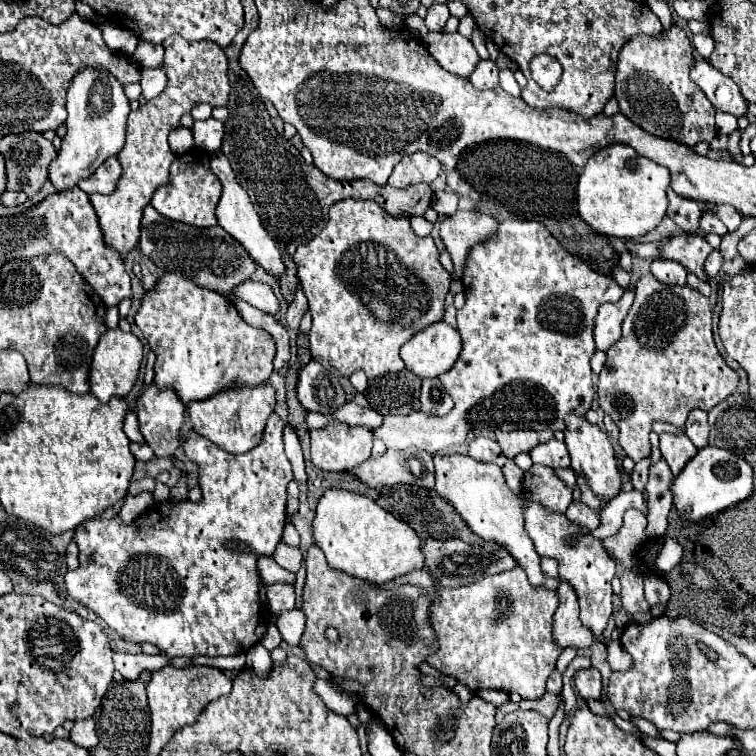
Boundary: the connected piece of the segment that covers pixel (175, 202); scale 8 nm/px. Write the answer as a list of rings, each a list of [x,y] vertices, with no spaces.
[[[192,148],[182,156],[176,156],[176,160],[172,162],[170,168],[170,180],[166,186],[160,186],[154,196],[152,196],[152,208],[176,222],[184,222],[184,224],[192,224],[198,228],[206,228],[206,226],[214,226],[216,224],[216,204],[220,198],[220,180],[216,178],[216,174],[210,168],[210,154],[206,150],[200,148]]]

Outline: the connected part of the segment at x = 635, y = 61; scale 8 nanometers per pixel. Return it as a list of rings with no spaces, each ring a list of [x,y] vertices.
[[[678,24],[670,26],[670,30],[662,30],[658,36],[630,38],[622,46],[616,64],[614,98],[620,104],[620,112],[646,132],[682,142],[690,148],[702,140],[712,142],[716,136],[716,110],[710,102],[706,102],[702,90],[698,90],[698,86],[690,80],[694,62],[692,42]]]

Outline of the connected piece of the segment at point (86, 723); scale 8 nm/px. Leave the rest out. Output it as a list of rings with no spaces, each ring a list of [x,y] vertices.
[[[86,718],[86,720],[76,720],[74,728],[70,730],[70,740],[82,748],[94,748],[98,744],[98,736],[96,736],[96,728],[94,728],[94,720]]]

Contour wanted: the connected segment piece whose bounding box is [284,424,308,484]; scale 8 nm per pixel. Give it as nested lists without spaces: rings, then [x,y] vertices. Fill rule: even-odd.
[[[286,424],[286,428],[284,428],[284,444],[286,444],[286,456],[288,456],[292,470],[294,470],[294,482],[304,484],[308,480],[306,470],[304,470],[304,458],[302,458],[302,450],[300,450],[296,430],[290,424]]]

